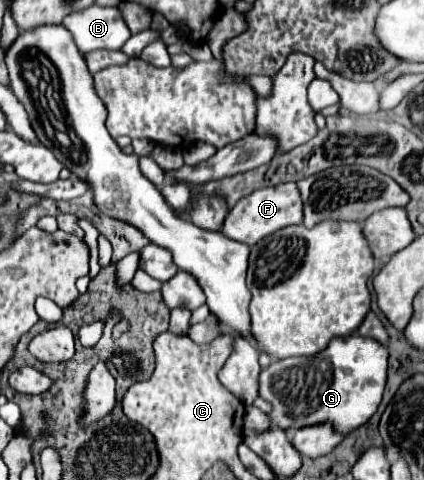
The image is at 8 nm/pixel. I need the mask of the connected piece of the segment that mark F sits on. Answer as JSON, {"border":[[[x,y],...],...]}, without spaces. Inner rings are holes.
{"border":[[[280,183],[276,187],[256,189],[254,193],[242,197],[234,209],[226,215],[222,233],[234,241],[256,245],[262,237],[286,227],[286,225],[298,225],[302,223],[302,199],[296,183]]]}

